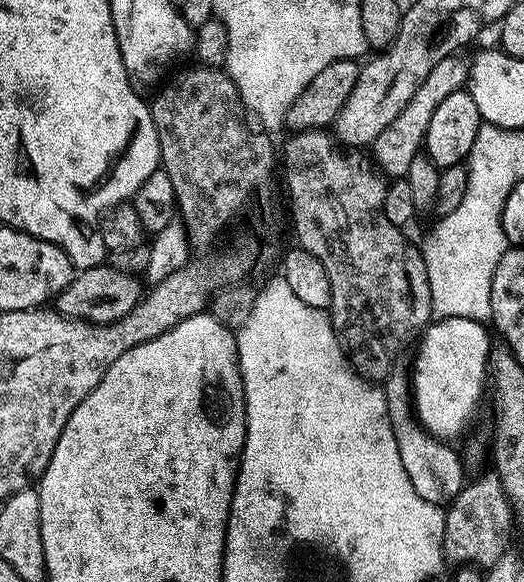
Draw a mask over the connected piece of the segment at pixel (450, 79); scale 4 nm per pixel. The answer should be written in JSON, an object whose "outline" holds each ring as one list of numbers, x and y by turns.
{"outline":[[451,56,440,60,440,64,436,64,436,68,432,68,432,72,428,72,428,80,424,80,424,84,420,84,420,88,416,88,416,92,412,96,412,100,408,100,404,112,400,112,400,116,396,116,396,120,392,124,388,124,388,128,384,128,384,132,380,132,380,136,376,136,376,140,372,144,375,162,373,165,387,179,406,177,408,168,411,167,411,161,423,147,428,124,432,120,432,112,436,112,436,108,440,108,440,100,452,96,452,92,463,89,467,85,469,77,470,64,465,57,462,59,462,56]]}

